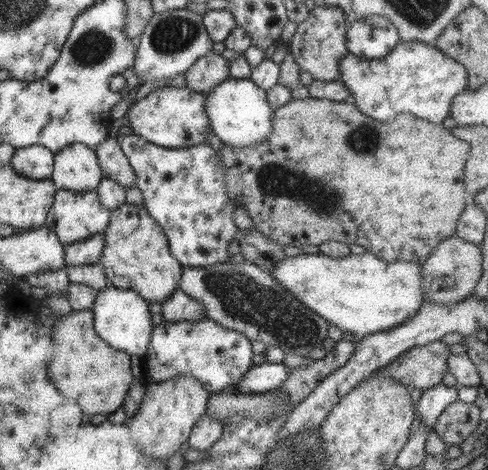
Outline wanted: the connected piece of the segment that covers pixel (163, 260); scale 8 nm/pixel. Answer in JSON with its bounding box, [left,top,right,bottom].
[99,203,183,303]

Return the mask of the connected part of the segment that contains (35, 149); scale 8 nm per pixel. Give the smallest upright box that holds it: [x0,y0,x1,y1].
[9,145,54,180]

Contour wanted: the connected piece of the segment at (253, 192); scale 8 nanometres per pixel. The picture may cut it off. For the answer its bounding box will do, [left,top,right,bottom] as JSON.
[217,97,471,264]

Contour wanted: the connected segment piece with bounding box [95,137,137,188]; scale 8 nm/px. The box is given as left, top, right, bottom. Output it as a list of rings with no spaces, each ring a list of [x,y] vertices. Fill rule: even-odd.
[[[109,137],[95,148],[95,153],[104,177],[115,180],[124,188],[135,186],[137,176],[117,139]]]

